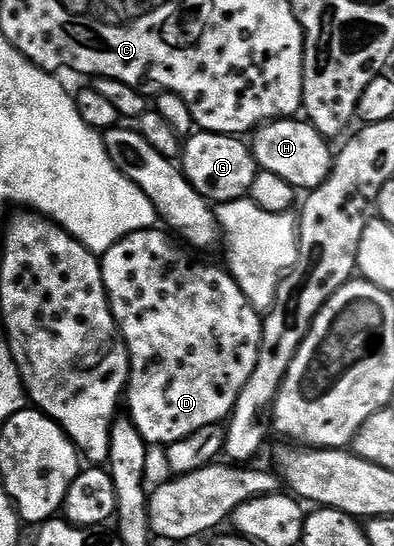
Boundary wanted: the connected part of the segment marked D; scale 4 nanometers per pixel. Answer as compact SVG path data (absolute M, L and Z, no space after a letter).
M154 226L144 228L142 232L127 234L127 238L115 242L115 246L111 246L111 250L107 250L100 257L103 286L107 290L111 314L115 318L117 330L125 342L125 351L129 353L129 382L123 393L123 400L127 408L129 404L127 415L133 421L135 430L139 430L139 434L150 446L156 446L156 444L168 446L195 434L195 430L203 430L203 426L221 424L232 412L235 402L239 398L239 390L243 390L247 378L251 378L251 370L255 370L255 362L259 358L262 313L253 308L251 302L247 302L247 294L243 294L243 290L239 290L232 271L225 269L224 272L223 269L216 268L213 264L200 264L199 261L192 260L188 254L190 255L168 231Z

